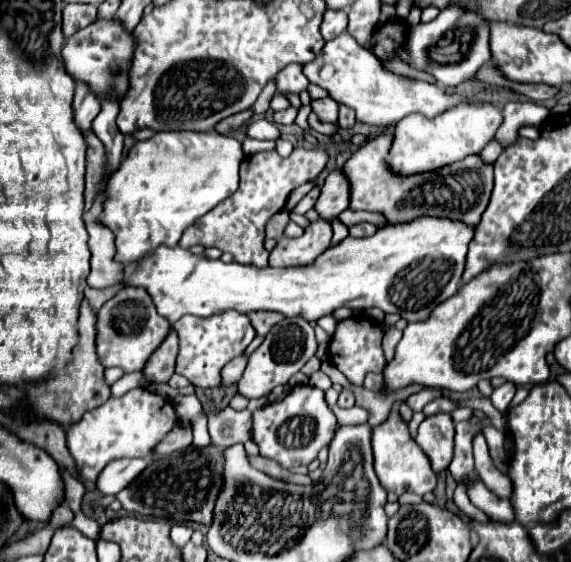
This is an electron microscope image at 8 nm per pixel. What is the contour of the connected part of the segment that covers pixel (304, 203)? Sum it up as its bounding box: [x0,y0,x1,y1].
[293,187,319,215]

